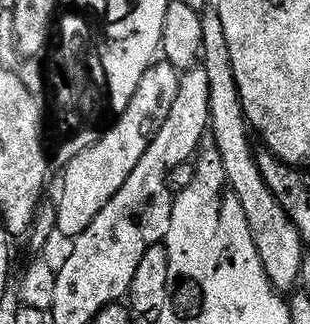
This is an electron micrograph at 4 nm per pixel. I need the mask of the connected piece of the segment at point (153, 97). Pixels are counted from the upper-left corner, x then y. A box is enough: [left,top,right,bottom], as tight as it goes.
[56,62,180,241]

